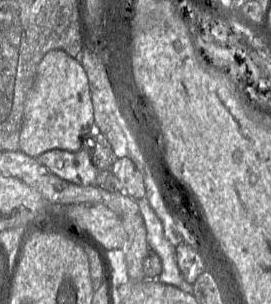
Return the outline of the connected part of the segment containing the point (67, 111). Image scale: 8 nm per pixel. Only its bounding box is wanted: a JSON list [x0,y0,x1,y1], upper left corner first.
[19,50,93,158]

